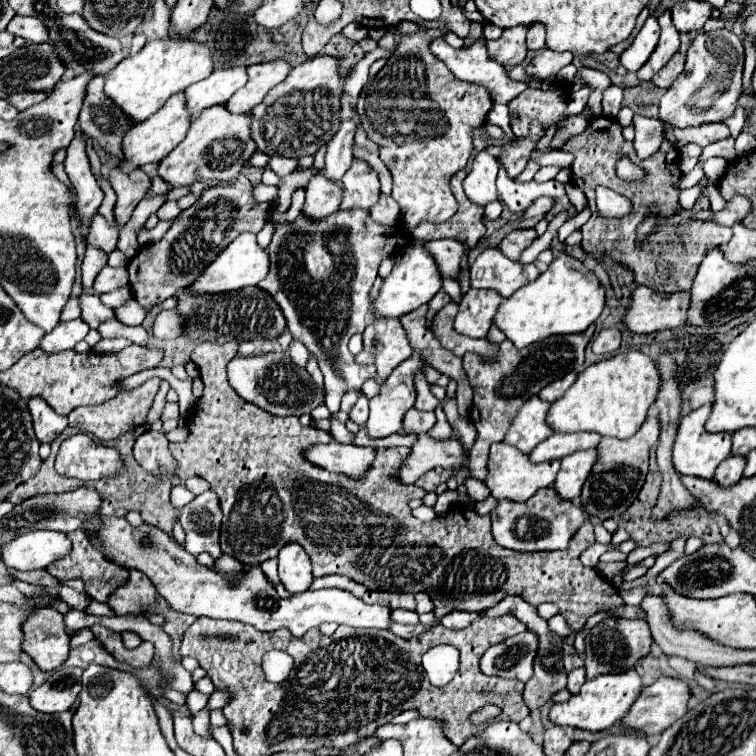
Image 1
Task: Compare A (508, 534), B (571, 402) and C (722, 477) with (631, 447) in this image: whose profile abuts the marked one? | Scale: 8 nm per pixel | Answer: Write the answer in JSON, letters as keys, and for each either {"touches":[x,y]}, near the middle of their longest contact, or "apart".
{"A":{"touches":[583,509]},"B":{"touches":[631,435]},"C":"apart"}

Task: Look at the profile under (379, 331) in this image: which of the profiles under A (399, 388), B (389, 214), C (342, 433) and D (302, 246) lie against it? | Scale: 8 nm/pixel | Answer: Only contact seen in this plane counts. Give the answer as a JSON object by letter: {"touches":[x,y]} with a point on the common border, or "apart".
{"A":{"touches":[397,365]},"B":"apart","C":"apart","D":{"touches":[375,370]}}

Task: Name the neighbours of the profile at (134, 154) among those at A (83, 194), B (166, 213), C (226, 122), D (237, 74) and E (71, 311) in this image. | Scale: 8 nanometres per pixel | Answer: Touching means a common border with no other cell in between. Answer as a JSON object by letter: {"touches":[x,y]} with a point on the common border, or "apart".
{"A":"apart","B":"apart","C":{"touches":[180,142]},"D":{"touches":[187,106]},"E":"apart"}

